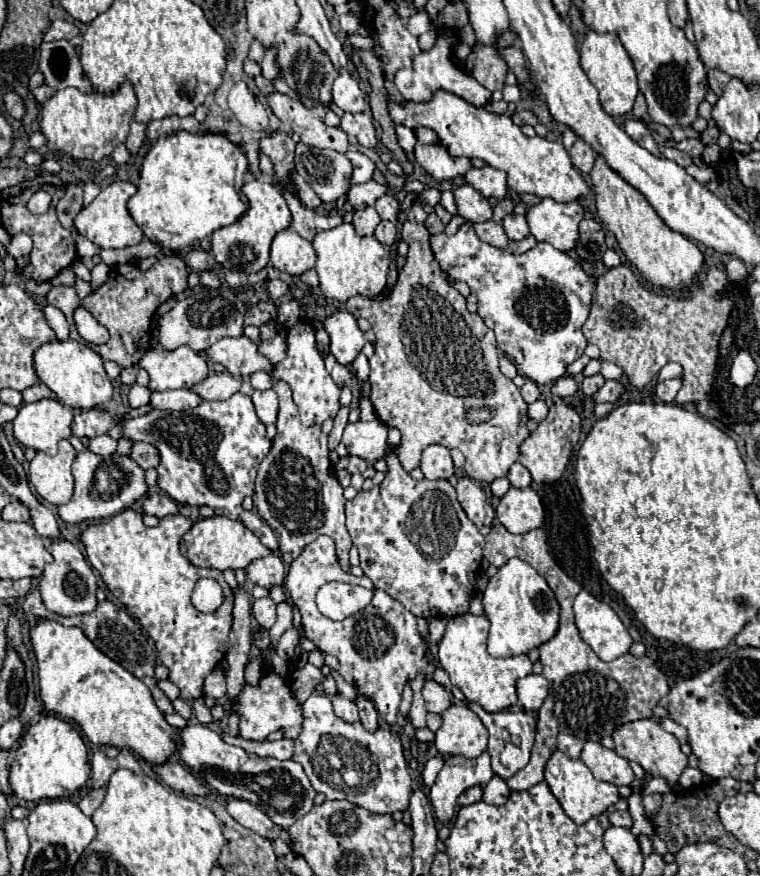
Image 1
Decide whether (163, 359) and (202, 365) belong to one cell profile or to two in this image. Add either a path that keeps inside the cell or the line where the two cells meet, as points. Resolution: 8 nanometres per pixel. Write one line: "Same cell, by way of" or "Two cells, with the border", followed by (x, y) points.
Same cell, by way of (182, 363)

